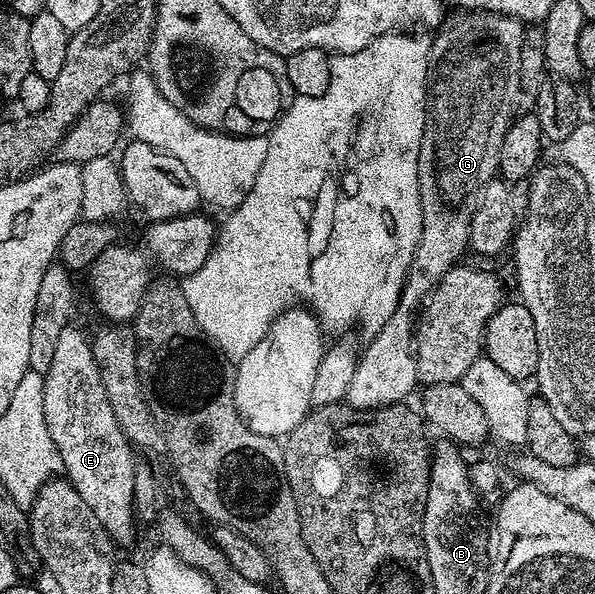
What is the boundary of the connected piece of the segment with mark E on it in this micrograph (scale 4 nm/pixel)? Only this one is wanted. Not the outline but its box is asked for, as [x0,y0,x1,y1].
[44,326,136,545]

